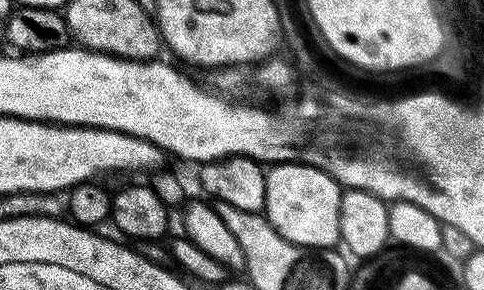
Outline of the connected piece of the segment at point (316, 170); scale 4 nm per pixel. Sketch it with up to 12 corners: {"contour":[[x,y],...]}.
{"contour":[[315,164],[266,171],[264,215],[283,238],[333,250],[342,185]]}

